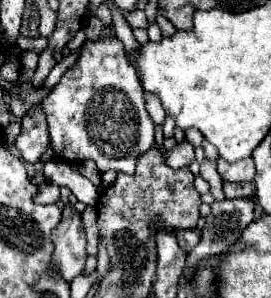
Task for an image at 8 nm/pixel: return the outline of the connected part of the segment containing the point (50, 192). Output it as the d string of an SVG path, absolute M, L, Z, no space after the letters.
M45 182L43 186L39 186L39 192L35 196L35 200L43 202L43 204L55 204L59 200L59 186Z

